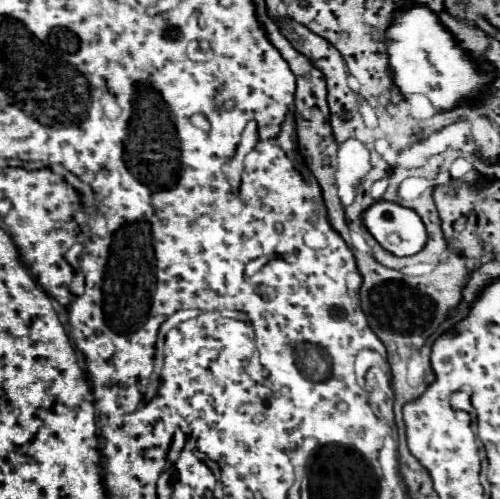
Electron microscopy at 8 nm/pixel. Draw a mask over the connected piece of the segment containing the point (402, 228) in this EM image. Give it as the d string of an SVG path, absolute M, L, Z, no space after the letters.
M379 201L363 213L369 233L393 255L409 257L419 253L427 243L427 229L421 217L399 203Z

